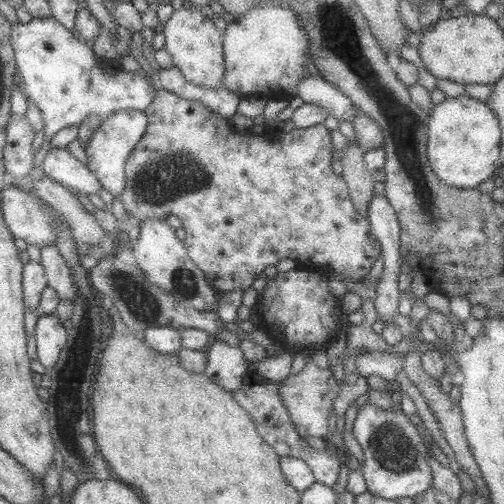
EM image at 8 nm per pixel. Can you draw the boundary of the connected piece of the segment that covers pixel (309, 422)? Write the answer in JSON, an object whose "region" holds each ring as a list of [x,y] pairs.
{"region":[[[310,355],[300,372],[290,374],[278,386],[278,394],[282,397],[282,403],[286,405],[297,432],[305,439],[308,436],[324,437],[330,433],[330,424],[328,424],[328,419],[330,418],[329,410],[332,408],[334,399],[339,392],[339,381],[334,379],[328,368],[322,369],[318,367],[312,361]]]}

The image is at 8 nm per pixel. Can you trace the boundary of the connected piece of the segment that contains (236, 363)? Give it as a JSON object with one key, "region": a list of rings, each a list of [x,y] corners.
{"region":[[[213,338],[206,352],[208,361],[203,372],[206,376],[230,392],[242,387],[249,360],[246,360],[240,347],[230,346],[218,338]]]}

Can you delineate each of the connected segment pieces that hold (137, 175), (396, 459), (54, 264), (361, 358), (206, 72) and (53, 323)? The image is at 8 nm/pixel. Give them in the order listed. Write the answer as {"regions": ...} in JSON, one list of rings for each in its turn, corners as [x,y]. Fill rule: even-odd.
{"regions":[[[[166,89],[156,91],[154,101],[145,110],[148,117],[148,126],[142,139],[136,144],[134,151],[130,154],[125,167],[126,185],[122,194],[118,196],[123,208],[134,218],[144,222],[149,219],[164,219],[168,216],[176,216],[182,223],[186,231],[186,239],[183,241],[189,257],[194,264],[203,270],[205,278],[212,288],[218,292],[227,293],[234,290],[245,291],[253,287],[257,276],[264,273],[267,266],[276,265],[280,260],[292,258],[298,262],[298,267],[321,267],[336,273],[345,273],[352,277],[353,282],[360,282],[363,277],[370,273],[372,265],[380,256],[381,246],[374,234],[370,232],[370,224],[357,210],[354,210],[348,186],[341,175],[334,174],[332,168],[336,151],[332,145],[332,133],[322,124],[310,128],[291,128],[292,138],[288,136],[282,140],[276,138],[266,138],[266,136],[254,136],[254,134],[242,134],[236,131],[231,120],[214,112],[212,109],[198,103],[179,97]]],[[[367,402],[358,410],[355,420],[353,431],[365,456],[360,469],[368,492],[386,500],[396,501],[404,496],[414,499],[432,486],[434,472],[428,464],[430,448],[421,430],[414,426],[411,417],[406,416],[404,412],[396,414],[392,410],[381,409],[374,402]]],[[[46,246],[41,250],[42,262],[49,273],[50,285],[59,292],[63,300],[76,300],[76,291],[74,274],[68,259],[62,255],[60,247]]],[[[366,351],[364,355],[356,352],[358,374],[368,377],[370,374],[394,381],[400,370],[404,369],[404,355],[400,353],[383,353]]],[[[182,7],[174,10],[171,17],[160,28],[165,36],[165,49],[172,55],[188,82],[204,88],[222,87],[224,67],[223,33],[218,30],[212,19],[206,17],[200,8]]],[[[57,312],[41,315],[36,339],[38,358],[50,372],[58,366],[63,350],[69,343],[69,329],[64,326],[64,320]]]]}

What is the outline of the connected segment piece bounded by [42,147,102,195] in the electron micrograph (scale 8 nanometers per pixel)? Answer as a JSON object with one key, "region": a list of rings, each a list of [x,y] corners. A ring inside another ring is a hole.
{"region":[[[53,148],[42,165],[45,173],[62,182],[68,189],[95,194],[101,189],[98,178],[68,148]]]}

